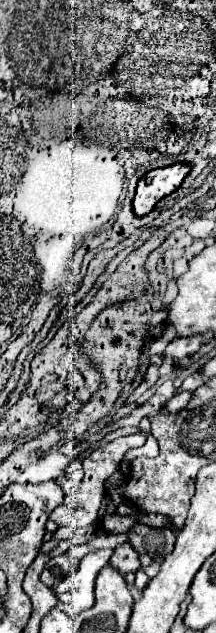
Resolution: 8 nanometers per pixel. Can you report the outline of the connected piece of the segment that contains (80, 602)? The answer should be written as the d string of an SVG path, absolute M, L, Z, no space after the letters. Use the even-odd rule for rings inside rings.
M96 549L82 557L80 569L54 587L58 599L70 605L76 613L88 611L94 605L94 581L100 569L110 561L112 549Z

